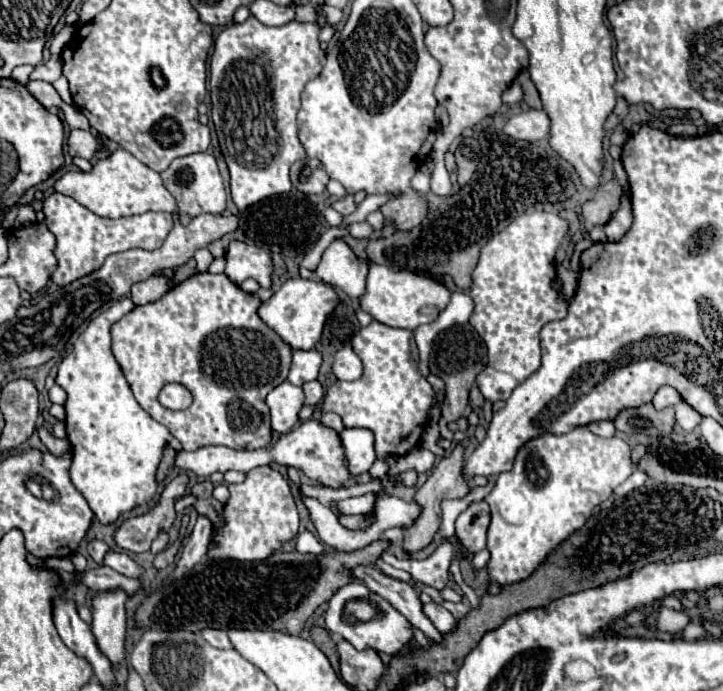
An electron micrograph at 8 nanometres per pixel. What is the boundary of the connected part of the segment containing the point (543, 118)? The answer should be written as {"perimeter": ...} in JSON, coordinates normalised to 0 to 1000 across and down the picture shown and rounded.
{"perimeter":[[[732,156],[729,162],[710,168],[698,179],[698,194],[704,194],[707,200],[715,200],[715,203],[743,205],[759,194],[759,168],[754,159]]]}

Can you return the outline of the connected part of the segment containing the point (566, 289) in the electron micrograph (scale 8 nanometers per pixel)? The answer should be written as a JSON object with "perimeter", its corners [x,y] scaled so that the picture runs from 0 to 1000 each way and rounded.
{"perimeter":[[[775,384],[770,386],[770,401],[777,410],[777,427],[793,427],[798,417],[798,402],[801,404],[801,392],[791,392]]]}

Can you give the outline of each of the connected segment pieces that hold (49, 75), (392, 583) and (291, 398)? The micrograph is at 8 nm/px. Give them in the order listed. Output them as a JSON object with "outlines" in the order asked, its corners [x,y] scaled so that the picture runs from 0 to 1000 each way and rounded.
{"outlines":[[[[71,81],[68,90],[54,93],[46,104],[43,104],[43,116],[62,116],[62,119],[76,119],[84,110],[84,84],[82,81]]],[[[494,819],[491,825],[485,825],[485,831],[494,839],[499,839],[505,848],[510,848],[519,860],[538,868],[574,909],[580,909],[591,920],[593,929],[610,926],[613,918],[604,915],[604,909],[599,909],[599,900],[588,891],[588,886],[582,886],[585,874],[568,845],[546,839],[546,836],[530,831],[519,819]]],[[[391,553],[372,567],[367,582],[375,590],[378,622],[386,628],[394,628],[414,611],[414,593],[419,590],[422,570],[419,570],[419,562]]]]}

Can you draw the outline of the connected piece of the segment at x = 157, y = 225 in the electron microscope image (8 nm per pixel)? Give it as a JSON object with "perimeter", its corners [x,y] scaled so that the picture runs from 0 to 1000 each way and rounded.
{"perimeter":[[[79,278],[62,287],[59,307],[62,307],[65,330],[79,344],[76,370],[82,376],[82,385],[73,394],[71,405],[82,414],[93,414],[101,405],[140,388],[142,376],[151,368],[173,365],[181,359],[198,359],[198,362],[223,359],[231,336],[239,330],[239,313],[231,307],[201,307],[192,313],[176,313],[176,315],[165,315],[165,318],[137,315],[123,301],[118,301],[109,292],[90,287],[87,281],[79,281]]]}

